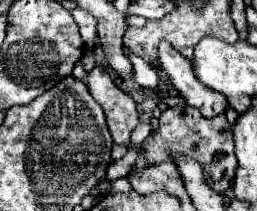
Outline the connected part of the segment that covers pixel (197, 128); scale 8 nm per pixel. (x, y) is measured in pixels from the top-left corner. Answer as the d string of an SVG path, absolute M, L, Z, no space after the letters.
M187 103L169 107L162 112L157 130L138 146L138 149L140 148L147 151L147 165L171 159L179 151L195 157L205 167L207 183L219 193L227 191L233 183L237 159L233 153L233 133L225 115L215 115L215 119L207 119Z

